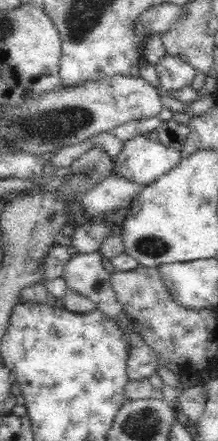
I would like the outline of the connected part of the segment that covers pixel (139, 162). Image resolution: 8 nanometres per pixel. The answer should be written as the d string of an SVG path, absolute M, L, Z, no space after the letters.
M147 135L121 141L121 152L114 162L114 172L127 180L148 185L164 172L170 171L181 158L180 151L150 140Z

